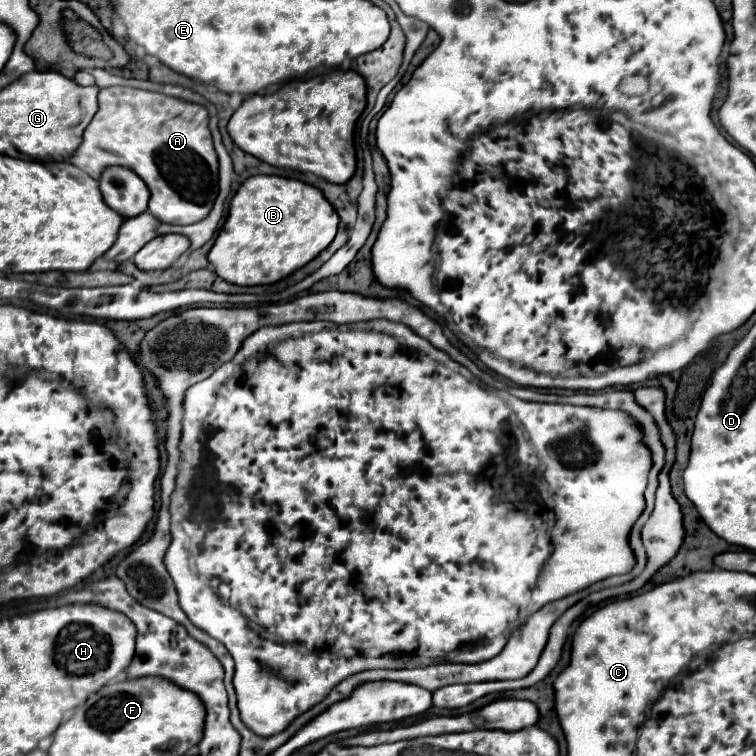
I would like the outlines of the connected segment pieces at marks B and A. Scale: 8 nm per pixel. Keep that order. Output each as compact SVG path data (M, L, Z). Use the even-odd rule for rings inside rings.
M250 176L234 194L226 224L208 258L216 274L238 286L274 284L314 260L336 236L340 218L322 192L282 176Z
M128 86L102 88L98 92L98 112L84 130L84 140L70 164L92 178L98 178L106 166L130 168L150 190L148 210L170 224L204 220L218 194L218 158L208 130L206 108L160 92Z

